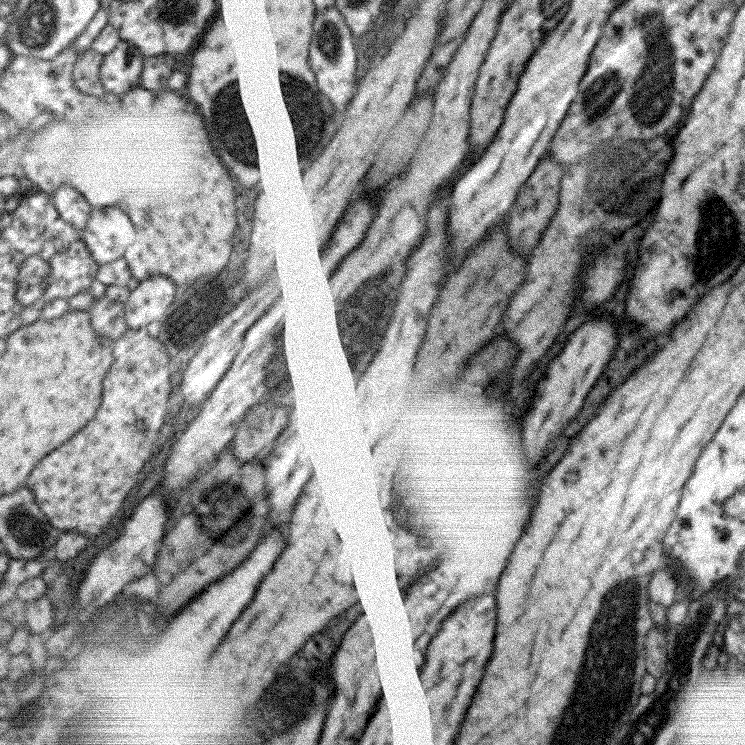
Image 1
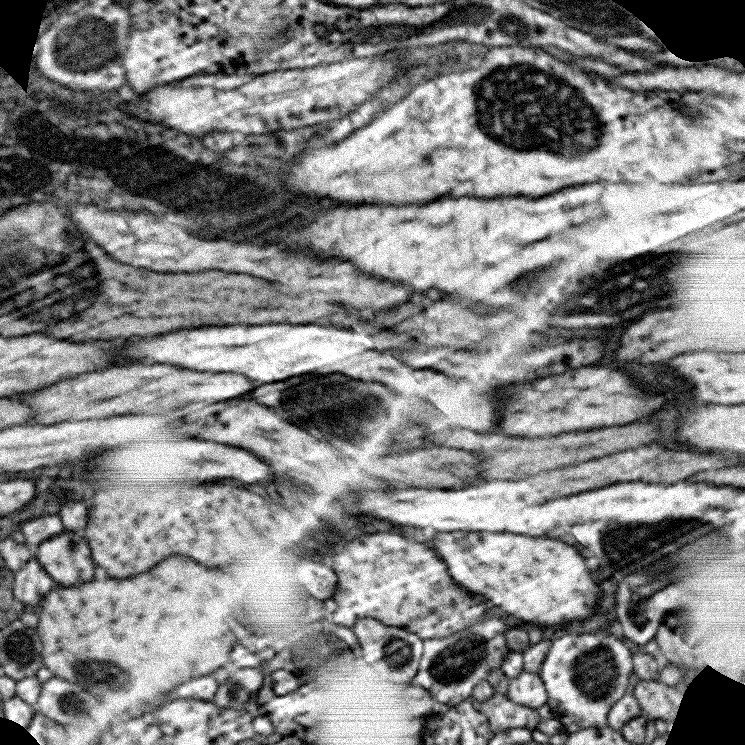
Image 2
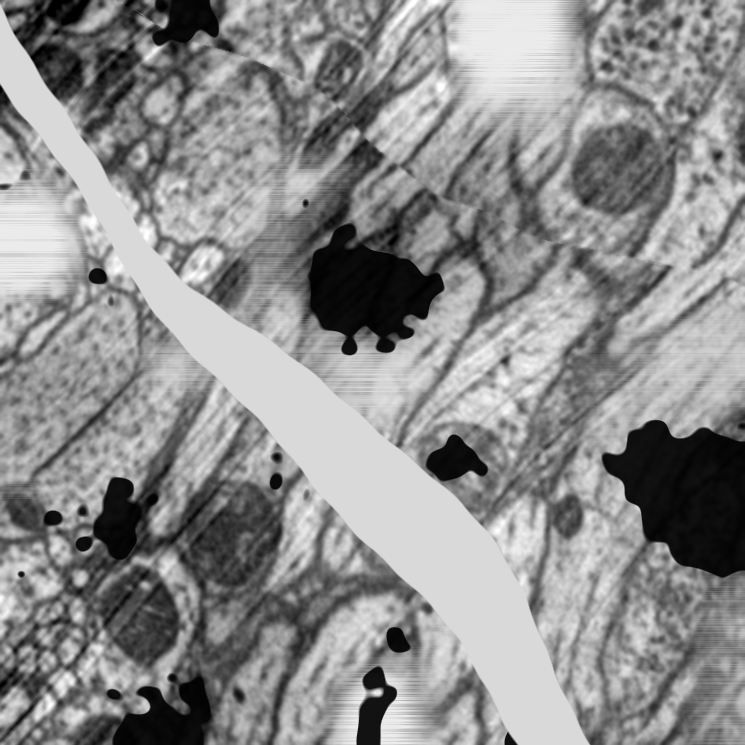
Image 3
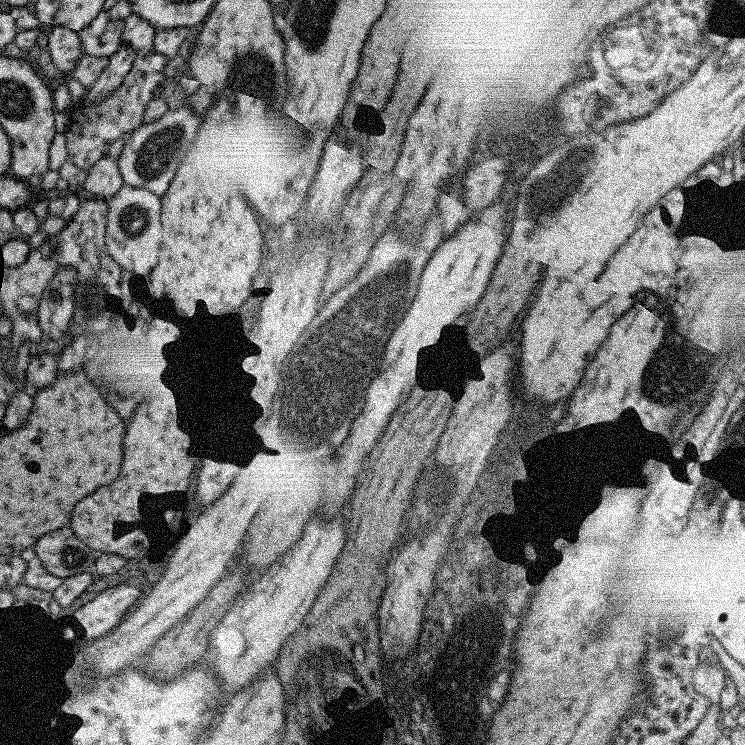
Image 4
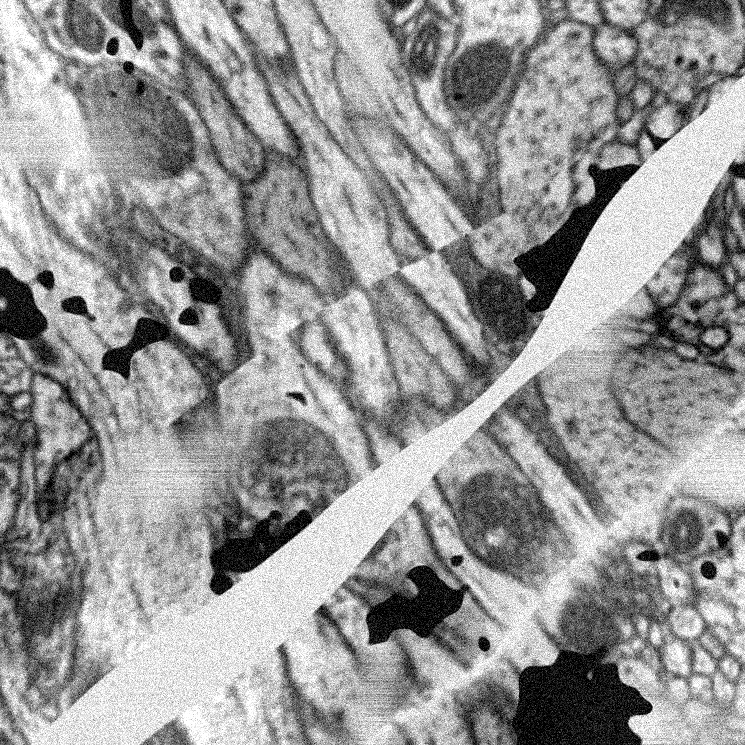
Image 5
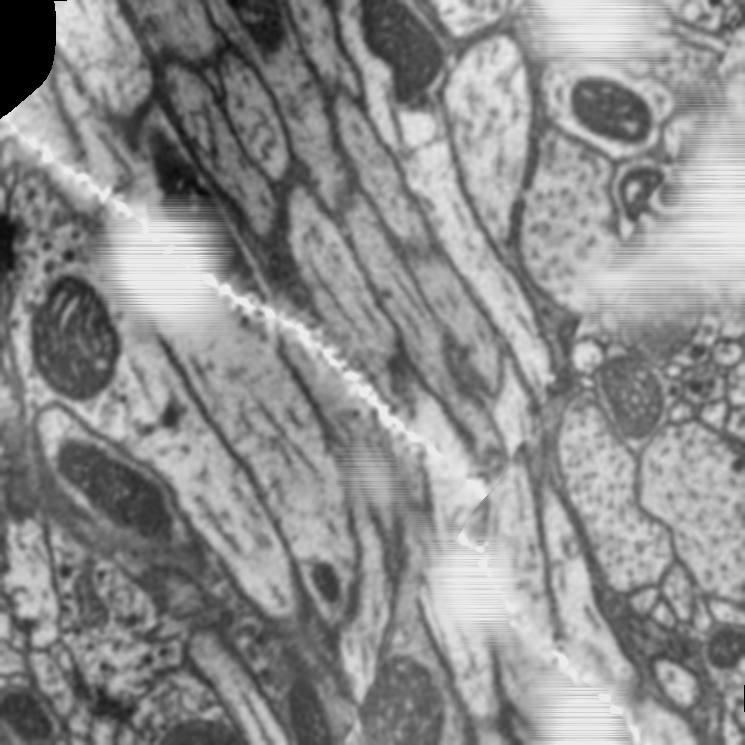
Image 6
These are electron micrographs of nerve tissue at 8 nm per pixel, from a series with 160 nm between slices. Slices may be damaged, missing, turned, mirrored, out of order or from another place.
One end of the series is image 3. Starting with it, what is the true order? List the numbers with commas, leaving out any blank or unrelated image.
3, 5, 1, 4, 2, 6

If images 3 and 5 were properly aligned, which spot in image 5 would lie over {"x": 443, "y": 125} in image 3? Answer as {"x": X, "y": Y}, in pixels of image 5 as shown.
{"x": 321, "y": 126}

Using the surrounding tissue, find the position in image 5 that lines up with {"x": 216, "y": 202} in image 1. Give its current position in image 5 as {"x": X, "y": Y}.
{"x": 516, "y": 162}

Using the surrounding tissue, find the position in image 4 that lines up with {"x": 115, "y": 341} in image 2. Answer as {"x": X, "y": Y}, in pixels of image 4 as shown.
{"x": 301, "y": 605}

